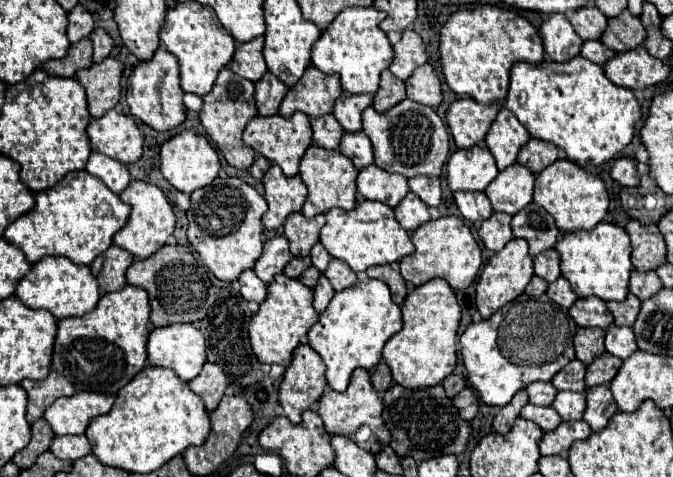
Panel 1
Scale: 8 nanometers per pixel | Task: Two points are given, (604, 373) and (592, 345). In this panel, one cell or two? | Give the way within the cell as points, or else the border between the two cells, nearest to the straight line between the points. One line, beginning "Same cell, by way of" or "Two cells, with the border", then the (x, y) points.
Two cells, with the border (587, 365), (590, 365), (593, 361), (595, 361), (597, 357), (600, 357), (607, 351)

